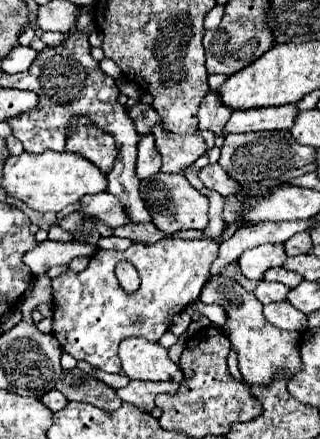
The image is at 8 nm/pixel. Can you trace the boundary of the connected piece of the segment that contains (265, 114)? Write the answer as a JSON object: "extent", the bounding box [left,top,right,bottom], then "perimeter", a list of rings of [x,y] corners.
{"extent":[225,104,299,132],"perimeter":[[[297,104],[281,108],[255,108],[249,112],[233,112],[225,132],[263,132],[263,130],[289,130],[299,116]]]}

